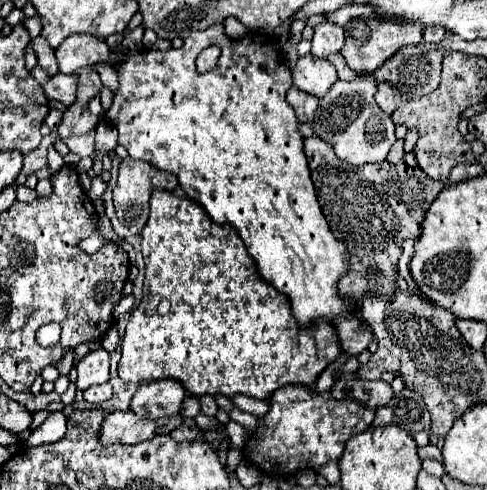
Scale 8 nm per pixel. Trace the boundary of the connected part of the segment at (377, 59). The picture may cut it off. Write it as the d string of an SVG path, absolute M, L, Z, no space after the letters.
M352 20L350 22L350 38L346 38L342 56L348 64L358 74L372 74L376 68L380 68L388 58L392 58L402 46L408 44L418 44L422 40L422 28L414 26L402 26L402 24L384 24L378 20Z

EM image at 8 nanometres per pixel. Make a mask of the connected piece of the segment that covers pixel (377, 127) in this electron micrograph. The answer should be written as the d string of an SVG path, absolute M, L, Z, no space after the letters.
M370 76L350 82L338 80L330 88L330 92L324 98L320 98L318 112L312 120L314 136L328 142L334 148L338 160L354 166L362 166L368 162L382 162L390 146L396 142L394 122L374 102L374 92L368 90L368 82L376 80L372 80Z

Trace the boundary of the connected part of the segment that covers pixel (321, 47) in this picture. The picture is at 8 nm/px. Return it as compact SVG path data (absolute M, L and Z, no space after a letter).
M324 22L314 26L314 36L312 36L312 54L316 58L326 58L328 54L336 54L342 48L344 40L344 30L336 24Z

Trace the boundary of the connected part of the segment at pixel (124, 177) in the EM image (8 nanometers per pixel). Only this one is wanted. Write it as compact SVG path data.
M134 158L122 160L120 172L118 172L118 182L116 182L116 188L114 188L114 208L116 208L118 220L124 226L128 226L132 234L140 234L146 220L148 220L148 198L150 198L152 190L160 188L160 190L172 192L176 186L178 186L178 180L176 180L174 174L170 176L168 172L158 170L158 168L150 166L150 164L144 164L144 162L134 160Z

